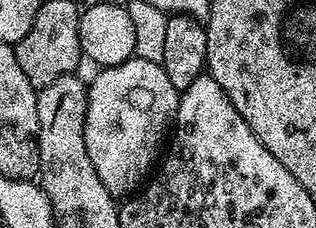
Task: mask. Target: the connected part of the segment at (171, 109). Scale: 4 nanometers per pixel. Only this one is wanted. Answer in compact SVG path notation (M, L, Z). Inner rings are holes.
M132 58L112 68L96 71L96 76L87 84L87 109L85 110L85 150L101 186L116 198L127 198L148 179L147 171L159 152L163 135L172 127L175 111L179 109L181 92L169 82L161 63Z

